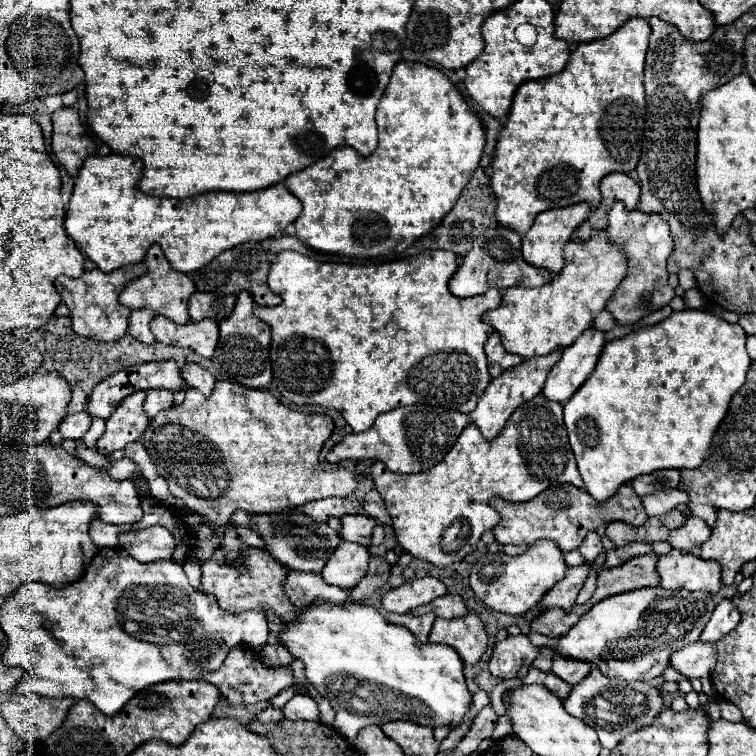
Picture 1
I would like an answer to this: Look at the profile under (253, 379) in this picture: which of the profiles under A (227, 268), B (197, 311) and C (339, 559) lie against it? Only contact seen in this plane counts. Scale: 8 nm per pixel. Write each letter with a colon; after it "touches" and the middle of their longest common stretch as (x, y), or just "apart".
A: touches (249, 294)
B: touches (231, 311)
C: apart

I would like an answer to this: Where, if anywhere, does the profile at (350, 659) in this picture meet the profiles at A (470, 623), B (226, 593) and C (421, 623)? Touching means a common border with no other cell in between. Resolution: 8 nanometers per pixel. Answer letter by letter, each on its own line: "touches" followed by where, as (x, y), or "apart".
A: touches (450, 647)
B: touches (291, 620)
C: touches (406, 629)

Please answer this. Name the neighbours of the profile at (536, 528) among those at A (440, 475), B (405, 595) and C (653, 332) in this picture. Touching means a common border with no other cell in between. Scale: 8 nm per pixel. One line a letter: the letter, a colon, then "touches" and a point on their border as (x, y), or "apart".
A: touches (526, 500)
B: apart
C: touches (593, 497)

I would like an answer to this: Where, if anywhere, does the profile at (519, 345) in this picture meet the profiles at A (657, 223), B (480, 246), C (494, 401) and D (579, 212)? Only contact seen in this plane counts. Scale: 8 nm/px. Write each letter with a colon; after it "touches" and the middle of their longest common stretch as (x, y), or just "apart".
A: touches (626, 262)
B: touches (529, 287)
C: touches (544, 355)
D: touches (564, 256)

